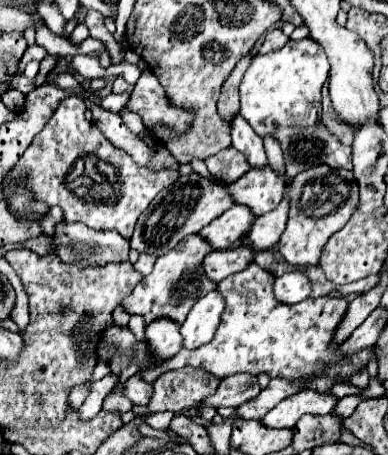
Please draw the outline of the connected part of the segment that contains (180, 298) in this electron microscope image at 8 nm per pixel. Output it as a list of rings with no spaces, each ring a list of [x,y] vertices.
[[[200,233],[190,235],[188,239],[182,239],[174,249],[170,249],[168,253],[164,253],[156,259],[152,273],[148,277],[144,277],[136,285],[136,289],[122,301],[124,309],[132,315],[144,315],[144,319],[148,323],[152,323],[158,317],[170,317],[178,323],[184,323],[192,305],[202,295],[216,289],[216,283],[212,283],[208,277],[192,277],[194,271],[200,267],[204,255],[210,251],[212,251],[212,245]]]

